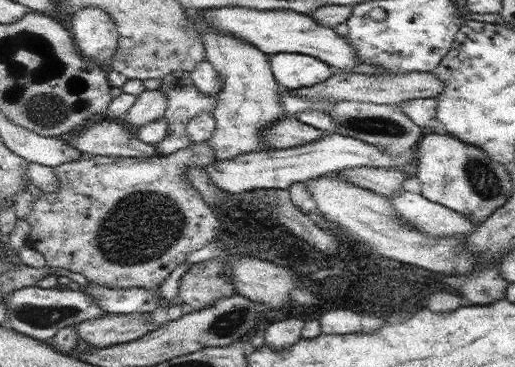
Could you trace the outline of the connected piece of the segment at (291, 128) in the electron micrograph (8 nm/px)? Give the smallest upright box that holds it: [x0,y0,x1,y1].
[263,117,325,149]

